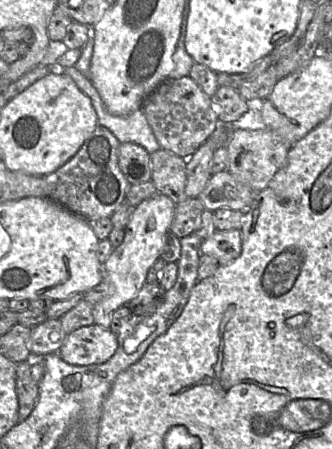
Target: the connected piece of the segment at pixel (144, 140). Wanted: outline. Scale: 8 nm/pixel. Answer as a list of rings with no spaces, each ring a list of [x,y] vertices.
[[[74,66],[65,68],[65,72],[73,79],[78,88],[90,98],[98,116],[98,123],[109,129],[120,143],[136,143],[144,147],[149,154],[161,148],[143,109],[137,109],[128,115],[114,115],[107,110],[89,78]]]

